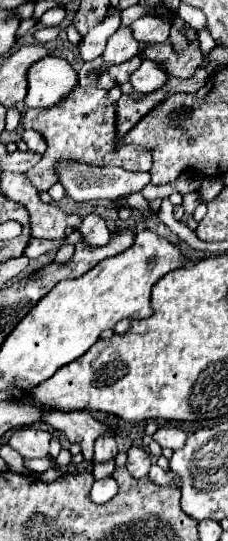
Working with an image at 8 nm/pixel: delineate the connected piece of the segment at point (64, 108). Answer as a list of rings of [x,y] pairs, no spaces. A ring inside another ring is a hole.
[[[76,86],[72,90],[72,94],[66,98],[66,102],[60,104],[60,106],[47,109],[31,108],[26,110],[26,114],[22,118],[22,126],[40,132],[46,138],[46,144],[48,144],[48,150],[42,156],[42,160],[30,172],[26,172],[26,176],[36,186],[38,192],[48,190],[52,184],[58,182],[56,164],[62,162],[62,160],[76,160],[76,162],[84,162],[84,164],[90,164],[90,166],[120,166],[120,168],[130,170],[130,172],[148,172],[150,166],[152,166],[150,152],[148,150],[142,150],[142,146],[120,146],[120,148],[116,148],[116,144],[118,144],[118,138],[114,134],[114,126],[116,126],[116,104],[110,100],[108,90],[102,90],[102,88],[80,88],[80,86]]]

